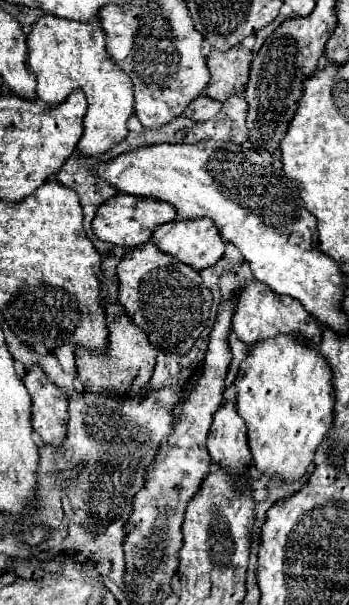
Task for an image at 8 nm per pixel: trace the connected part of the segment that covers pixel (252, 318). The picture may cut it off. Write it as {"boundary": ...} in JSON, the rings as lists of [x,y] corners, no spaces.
{"boundary":[[[251,280],[251,282],[241,284],[239,290],[235,292],[235,298],[237,300],[235,300],[231,330],[247,346],[253,346],[265,338],[273,338],[277,334],[297,334],[297,336],[313,340],[313,342],[319,342],[319,338],[321,338],[321,330],[319,330],[321,326],[315,316],[311,316],[295,298],[279,296],[279,294],[271,292],[263,282]]]}

